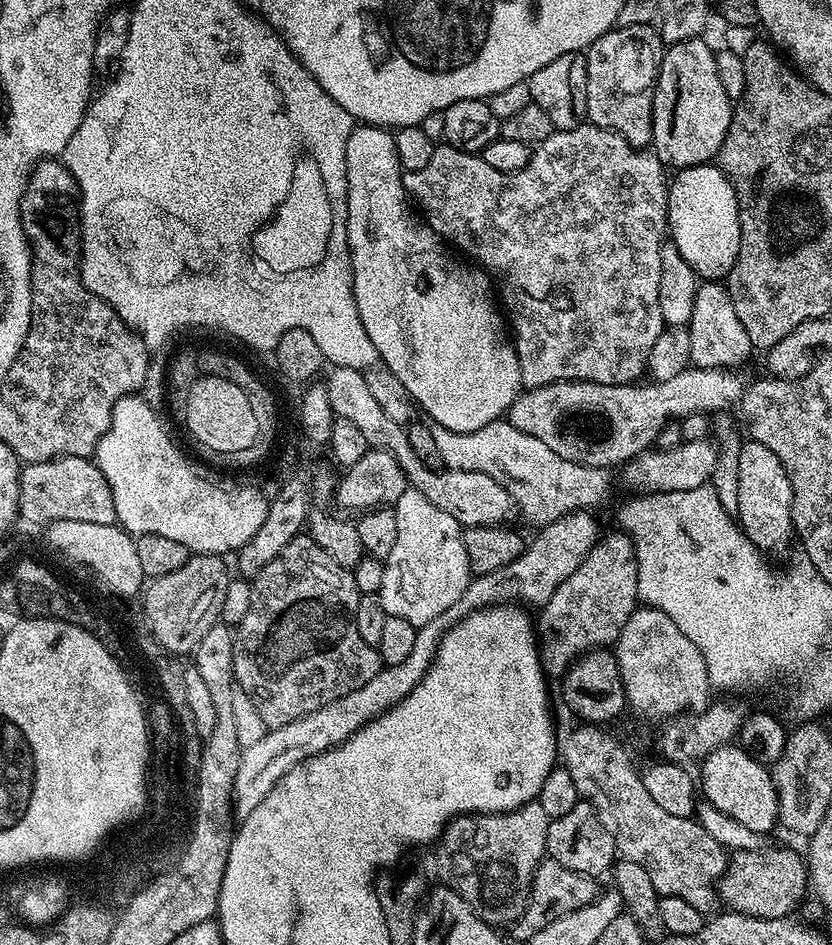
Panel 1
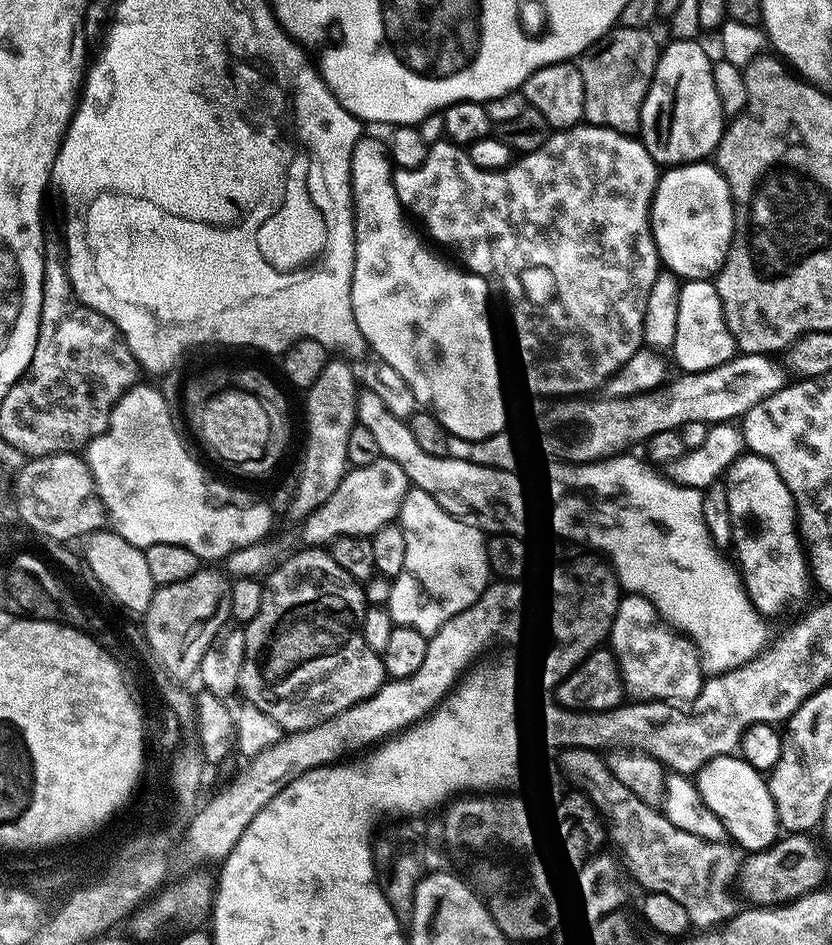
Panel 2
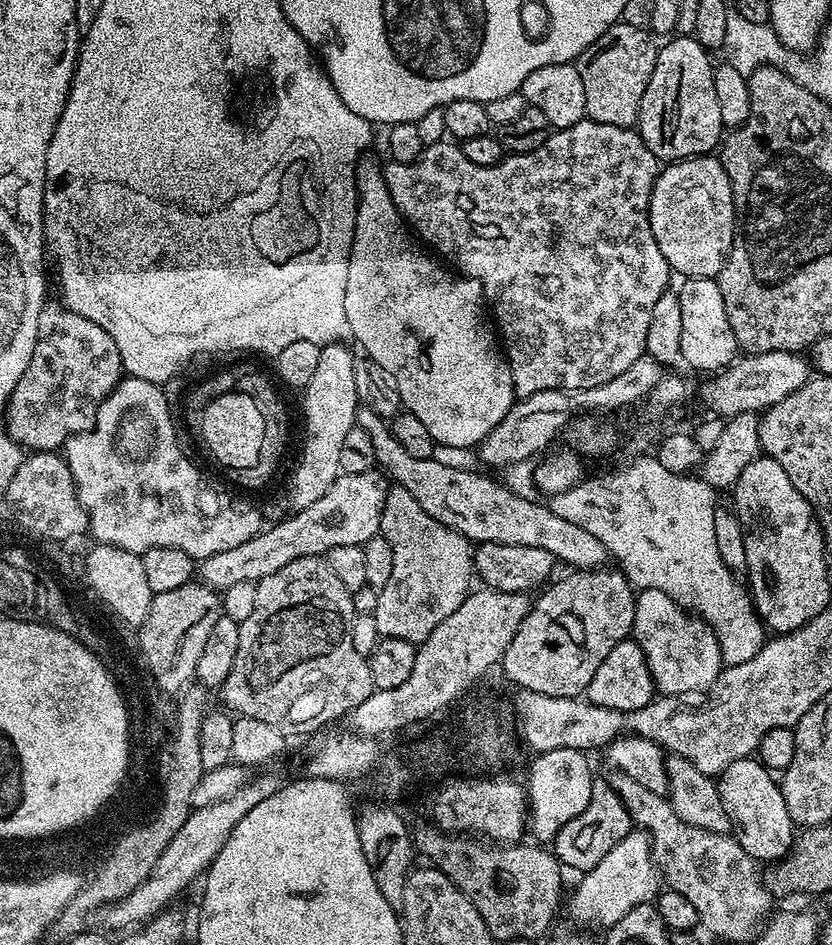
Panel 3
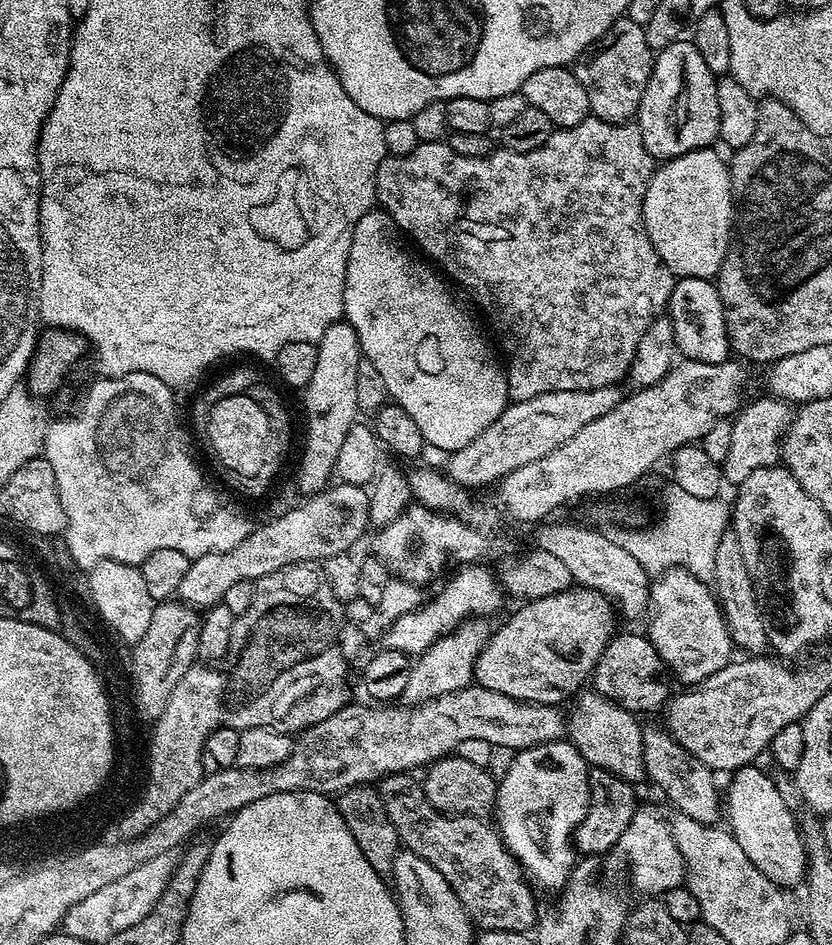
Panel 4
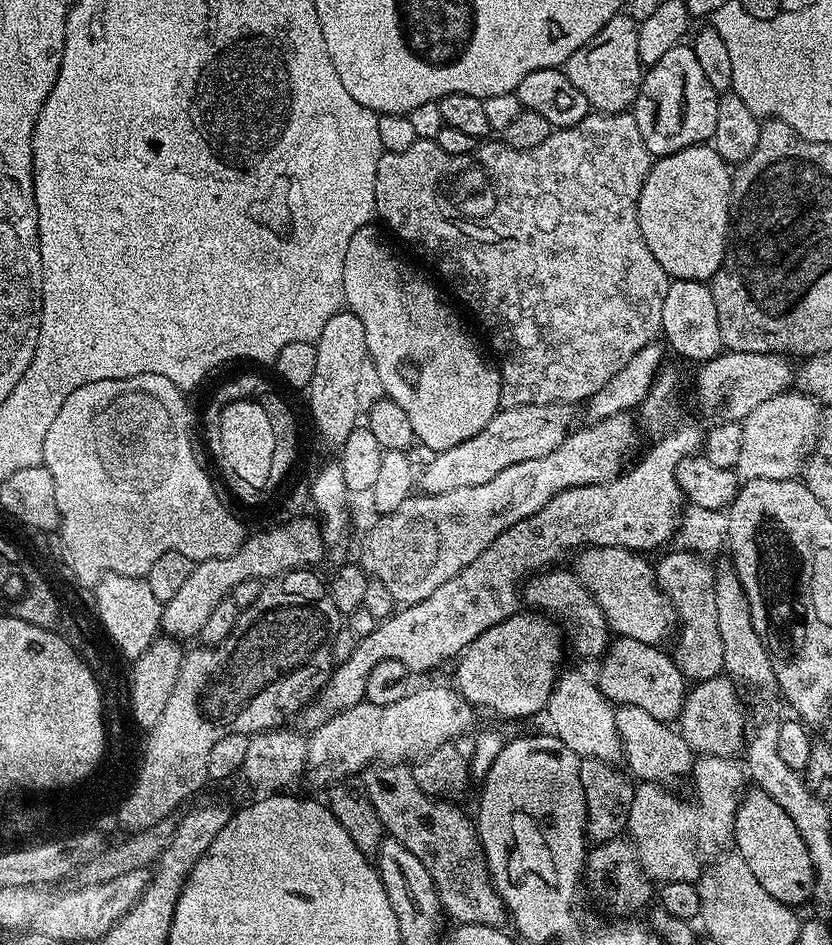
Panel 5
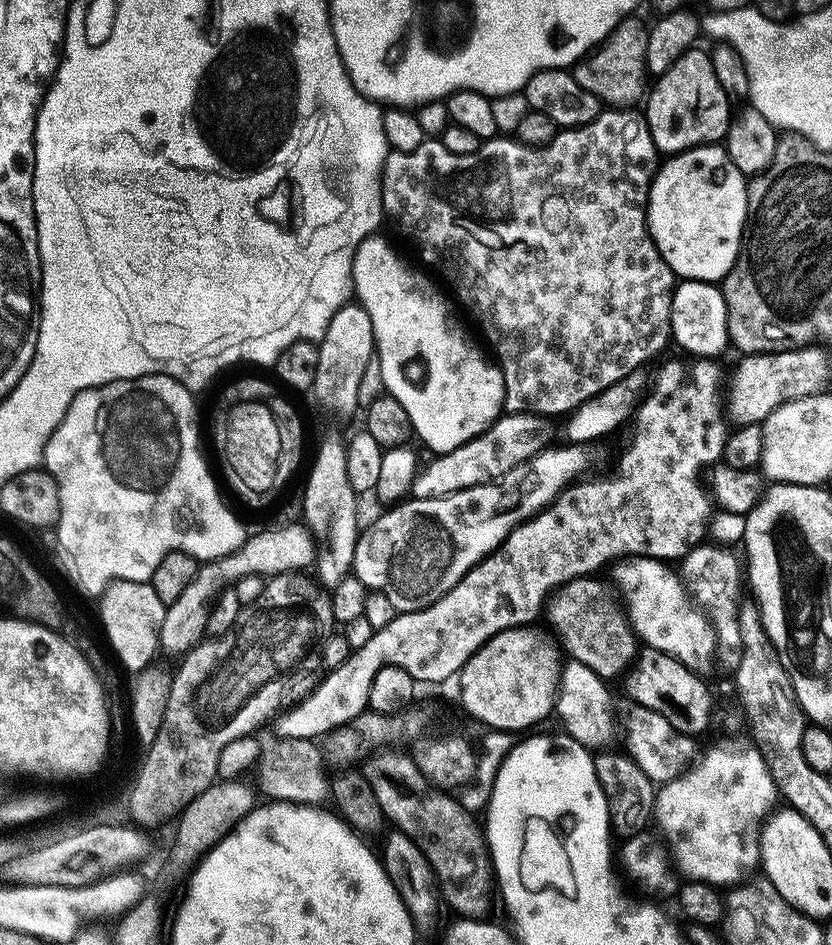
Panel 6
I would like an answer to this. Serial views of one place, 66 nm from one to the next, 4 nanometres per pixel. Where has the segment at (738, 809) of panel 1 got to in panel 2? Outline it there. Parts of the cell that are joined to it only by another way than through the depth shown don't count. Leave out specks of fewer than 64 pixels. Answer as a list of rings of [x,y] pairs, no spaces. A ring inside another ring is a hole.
[[[743,755],[720,756],[706,762],[706,766],[695,773],[694,783],[706,806],[723,821],[727,833],[741,849],[760,852],[776,843],[782,829],[768,781],[765,773],[752,766]]]

